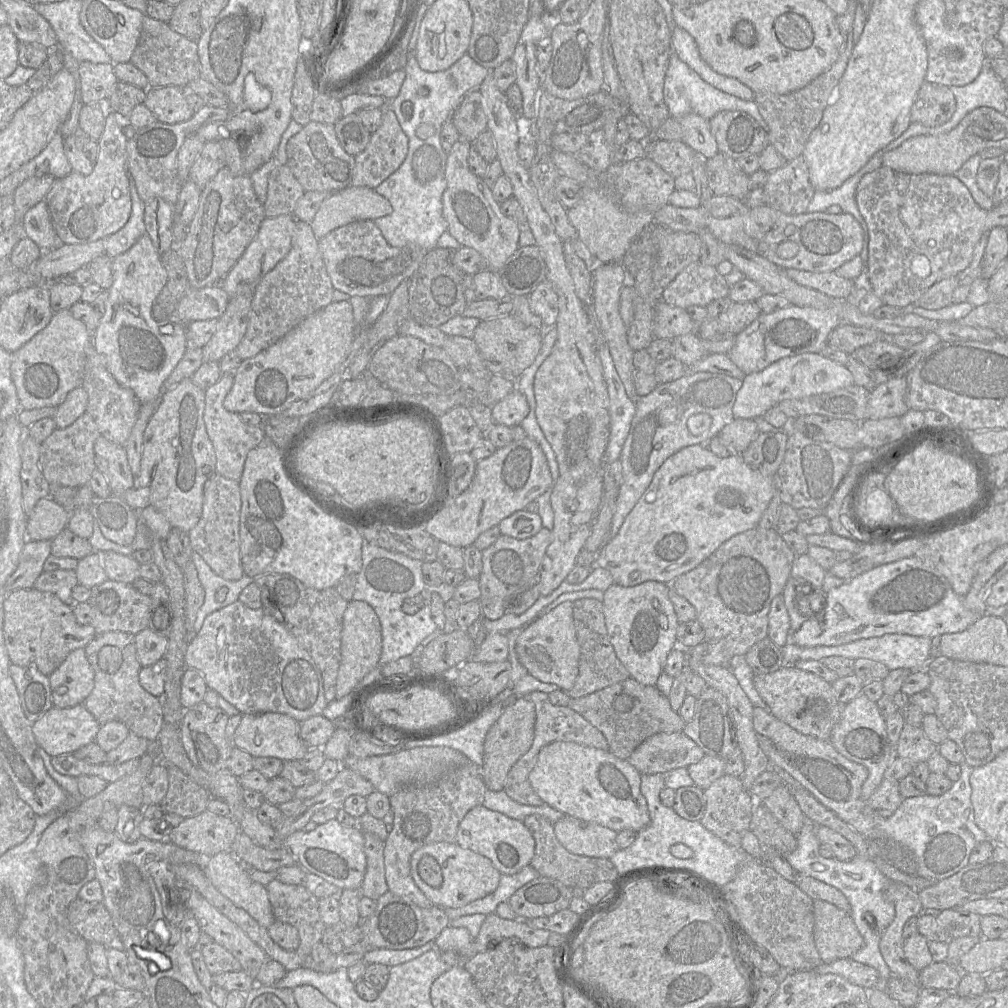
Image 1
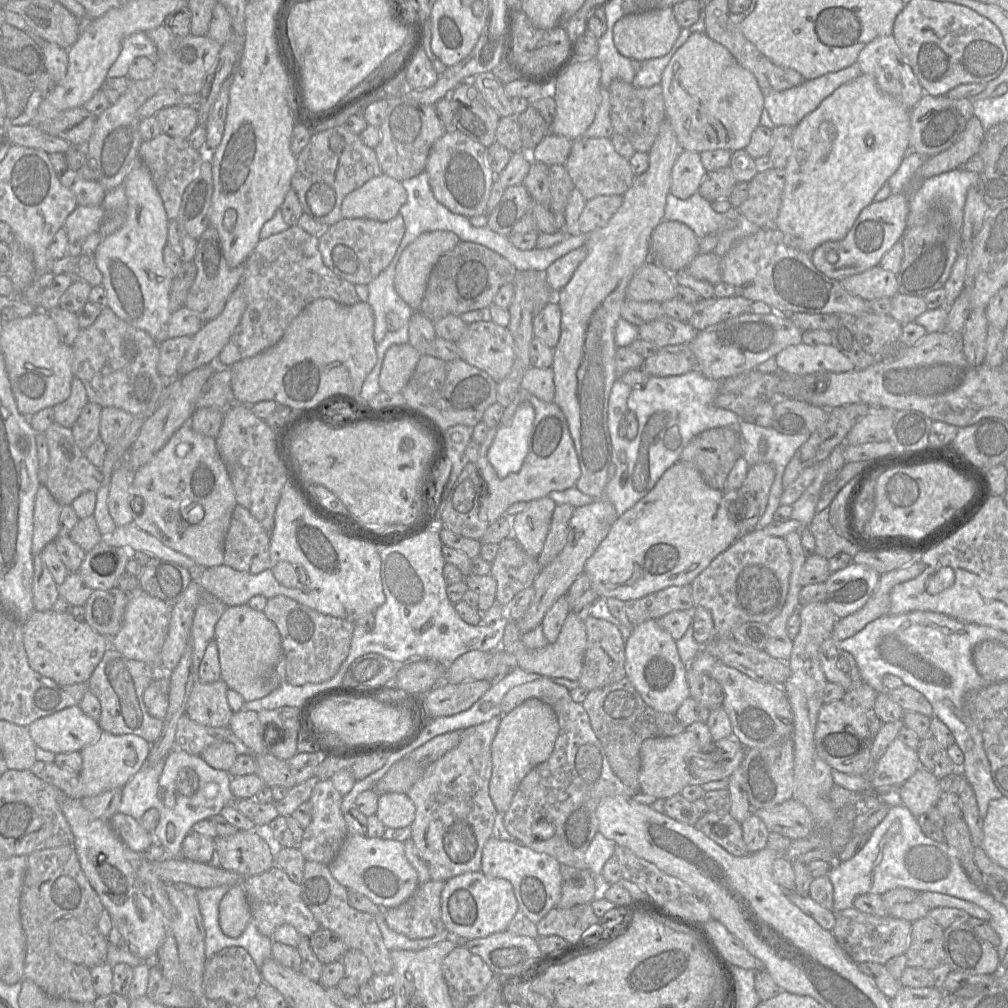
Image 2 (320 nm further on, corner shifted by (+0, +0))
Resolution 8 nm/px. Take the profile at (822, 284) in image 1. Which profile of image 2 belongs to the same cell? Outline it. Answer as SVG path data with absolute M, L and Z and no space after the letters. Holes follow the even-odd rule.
M876 265L860 274L848 276L840 281L851 294L870 302L878 298L892 298L898 294L897 275Z

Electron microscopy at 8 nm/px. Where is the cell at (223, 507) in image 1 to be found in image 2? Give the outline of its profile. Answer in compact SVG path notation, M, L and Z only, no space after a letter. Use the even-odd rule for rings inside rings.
M239 504L233 510L225 537L223 565L254 575L270 566L270 535Z

